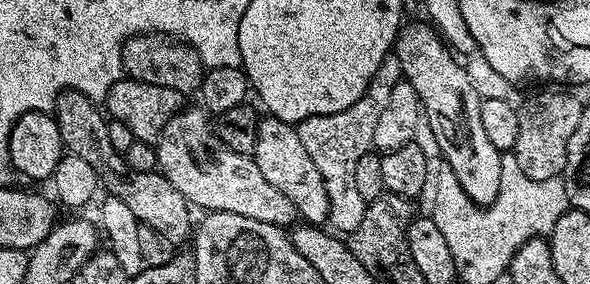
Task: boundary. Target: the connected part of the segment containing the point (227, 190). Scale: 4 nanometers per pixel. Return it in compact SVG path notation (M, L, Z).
M199 106L190 107L182 109L168 122L166 129L162 129L159 139L154 144L156 159L160 162L158 164L160 174L167 177L170 185L174 185L174 189L178 189L178 193L182 193L189 204L196 206L197 203L198 206L205 207L203 209L205 212L229 211L242 217L283 227L293 224L298 217L296 207L281 190L274 188L270 181L266 181L255 158L252 155L234 153L234 149L230 149L216 135L213 120L208 112Z

